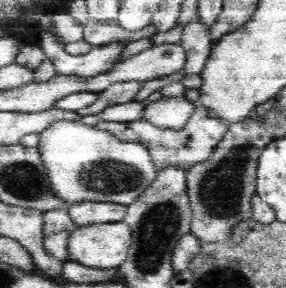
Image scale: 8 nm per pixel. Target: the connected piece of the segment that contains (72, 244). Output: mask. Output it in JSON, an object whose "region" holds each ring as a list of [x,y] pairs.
{"region":[[[127,223],[88,224],[77,227],[69,236],[69,261],[92,268],[118,268],[127,261],[131,229]]]}

